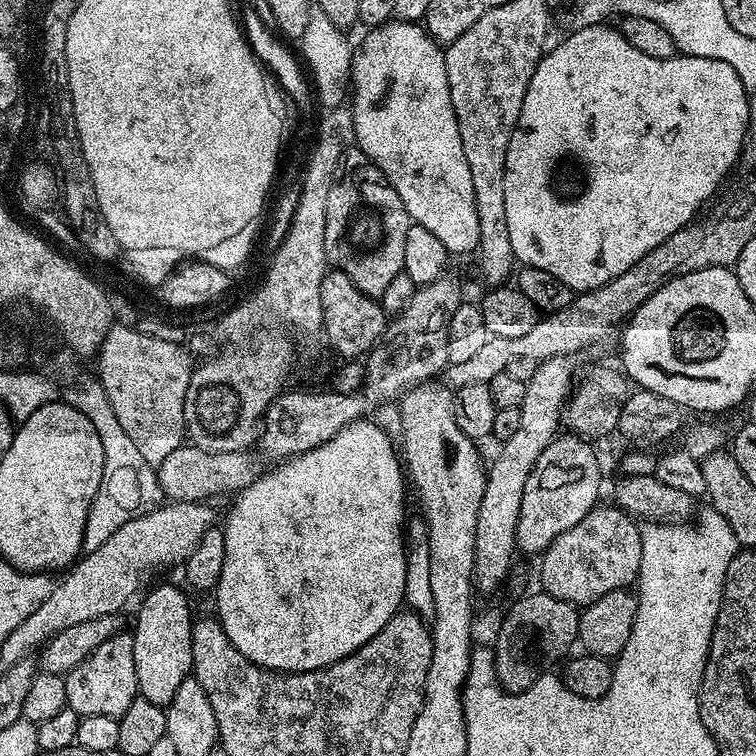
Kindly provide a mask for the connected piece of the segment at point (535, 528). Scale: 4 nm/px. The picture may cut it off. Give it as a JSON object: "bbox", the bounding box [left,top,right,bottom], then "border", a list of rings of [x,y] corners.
{"bbox":[516,434,600,554],"border":[[[560,434],[538,454],[538,462],[526,478],[526,490],[522,490],[522,508],[518,510],[516,547],[521,553],[542,554],[570,526],[578,526],[600,500],[600,460],[589,441],[575,434]]]}

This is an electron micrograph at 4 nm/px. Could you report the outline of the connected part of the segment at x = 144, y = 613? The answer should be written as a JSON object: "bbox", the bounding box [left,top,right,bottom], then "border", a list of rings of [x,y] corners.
{"bbox":[131,584,192,706],"border":[[[160,584],[148,592],[136,616],[136,632],[131,633],[134,648],[134,674],[139,695],[152,704],[166,706],[178,694],[178,686],[192,672],[192,625],[188,596],[172,584]]]}

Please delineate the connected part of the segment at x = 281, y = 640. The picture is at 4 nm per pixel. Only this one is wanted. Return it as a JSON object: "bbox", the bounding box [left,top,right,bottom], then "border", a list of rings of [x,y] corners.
{"bbox":[214,418,408,672],"border":[[[361,418],[359,420],[351,420],[348,424],[343,424],[335,432],[333,436],[323,440],[322,443],[300,452],[296,456],[290,456],[279,461],[277,468],[261,471],[260,476],[254,482],[250,482],[248,486],[241,490],[235,497],[236,505],[228,512],[228,517],[224,520],[224,533],[222,539],[224,541],[224,553],[222,554],[222,568],[220,576],[217,578],[214,595],[216,595],[216,612],[222,630],[226,634],[226,638],[230,638],[230,642],[239,650],[244,657],[250,662],[257,664],[259,668],[268,668],[272,672],[313,672],[319,668],[330,666],[334,662],[338,662],[342,658],[346,658],[350,654],[354,654],[354,650],[358,650],[366,642],[370,642],[370,638],[374,638],[374,634],[378,634],[378,630],[382,630],[382,626],[386,626],[386,622],[390,622],[390,618],[394,618],[397,612],[401,611],[404,600],[404,587],[408,584],[408,556],[404,553],[404,536],[400,531],[404,528],[404,484],[406,488],[406,472],[402,467],[401,457],[398,455],[398,448],[392,445],[392,440],[372,421],[372,418]]]}

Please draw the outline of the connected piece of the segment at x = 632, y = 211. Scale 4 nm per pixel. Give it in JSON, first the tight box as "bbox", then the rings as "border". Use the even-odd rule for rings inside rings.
{"bbox":[504,23,750,294],"border":[[[607,23],[588,25],[585,29],[567,33],[563,37],[564,41],[553,52],[552,49],[545,51],[526,86],[516,127],[513,128],[512,137],[506,146],[504,163],[506,226],[510,230],[510,246],[517,261],[530,268],[546,270],[546,274],[554,274],[558,282],[566,282],[566,286],[570,286],[576,294],[589,292],[618,278],[618,274],[630,270],[630,266],[634,266],[638,258],[654,250],[654,246],[666,242],[670,234],[693,223],[695,216],[692,215],[702,204],[707,205],[713,199],[712,194],[719,186],[720,179],[735,166],[736,159],[740,156],[740,148],[742,152],[745,147],[748,131],[750,92],[744,88],[732,65],[727,65],[725,61],[693,58],[655,60],[650,58],[650,54],[642,54],[642,50],[634,50],[634,46],[630,46],[630,42],[626,42],[626,38],[620,33],[619,27],[608,27]],[[556,148],[560,148],[560,152],[572,152],[572,156],[580,156],[580,160],[588,164],[588,176],[592,176],[592,184],[588,184],[588,196],[568,196],[568,200],[560,200],[560,196],[556,196],[556,188],[552,188],[552,168],[556,168]]]}

